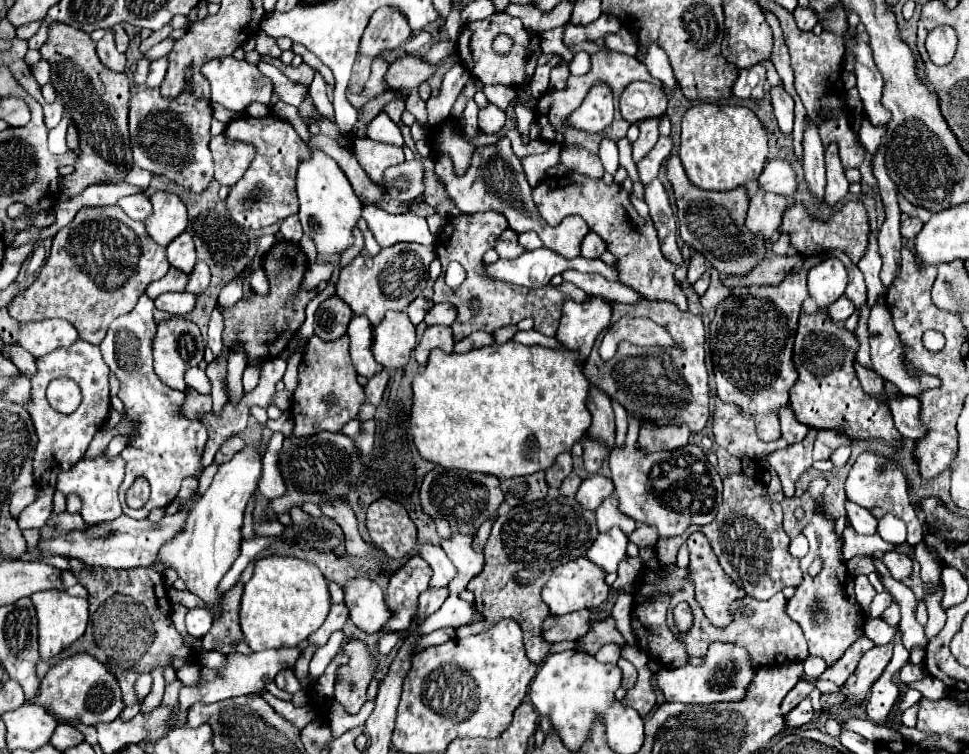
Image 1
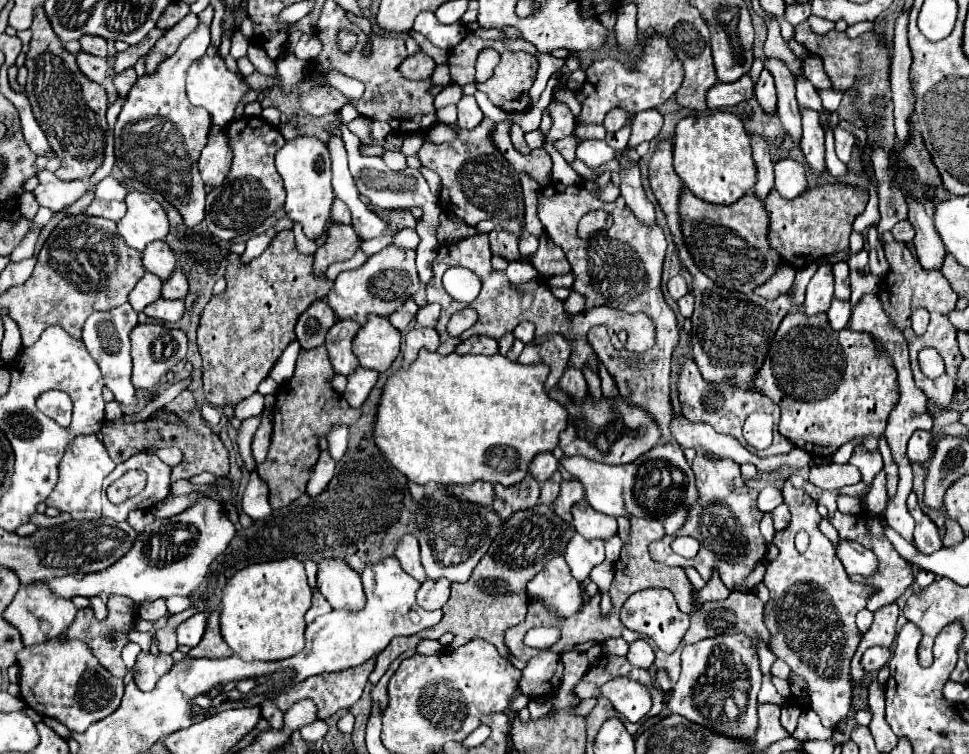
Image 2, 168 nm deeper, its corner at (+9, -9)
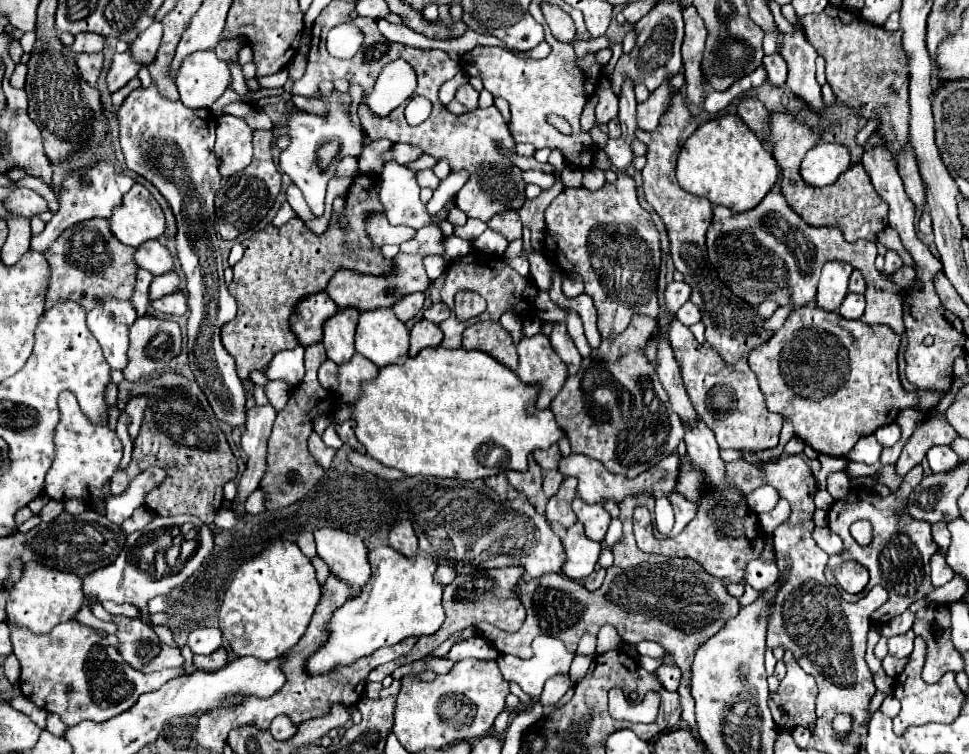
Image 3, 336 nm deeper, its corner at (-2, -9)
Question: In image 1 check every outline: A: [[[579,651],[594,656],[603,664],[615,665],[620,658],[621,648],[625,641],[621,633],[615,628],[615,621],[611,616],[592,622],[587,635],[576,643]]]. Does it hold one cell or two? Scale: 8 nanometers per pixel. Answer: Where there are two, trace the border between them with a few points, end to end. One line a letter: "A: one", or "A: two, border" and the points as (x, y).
A: two, border (620, 648), (614, 642), (608, 642), (603, 644), (594, 656)

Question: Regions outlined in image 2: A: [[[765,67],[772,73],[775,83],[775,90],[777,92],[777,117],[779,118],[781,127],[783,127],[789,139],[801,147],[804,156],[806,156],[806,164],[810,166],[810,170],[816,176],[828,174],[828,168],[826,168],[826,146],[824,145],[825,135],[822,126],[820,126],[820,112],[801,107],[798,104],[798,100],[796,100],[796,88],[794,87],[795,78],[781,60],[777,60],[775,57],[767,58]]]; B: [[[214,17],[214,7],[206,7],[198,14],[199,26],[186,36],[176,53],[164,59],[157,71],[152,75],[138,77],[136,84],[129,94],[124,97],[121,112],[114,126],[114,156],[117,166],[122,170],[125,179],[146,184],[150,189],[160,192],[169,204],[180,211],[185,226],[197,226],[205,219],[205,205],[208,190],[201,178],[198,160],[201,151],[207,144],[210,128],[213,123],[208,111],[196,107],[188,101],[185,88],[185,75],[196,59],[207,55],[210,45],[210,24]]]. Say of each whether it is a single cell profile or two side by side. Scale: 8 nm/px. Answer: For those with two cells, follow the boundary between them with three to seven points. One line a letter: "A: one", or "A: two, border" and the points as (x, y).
A: two, border (800, 106), (799, 112), (802, 121), (800, 145)
B: one

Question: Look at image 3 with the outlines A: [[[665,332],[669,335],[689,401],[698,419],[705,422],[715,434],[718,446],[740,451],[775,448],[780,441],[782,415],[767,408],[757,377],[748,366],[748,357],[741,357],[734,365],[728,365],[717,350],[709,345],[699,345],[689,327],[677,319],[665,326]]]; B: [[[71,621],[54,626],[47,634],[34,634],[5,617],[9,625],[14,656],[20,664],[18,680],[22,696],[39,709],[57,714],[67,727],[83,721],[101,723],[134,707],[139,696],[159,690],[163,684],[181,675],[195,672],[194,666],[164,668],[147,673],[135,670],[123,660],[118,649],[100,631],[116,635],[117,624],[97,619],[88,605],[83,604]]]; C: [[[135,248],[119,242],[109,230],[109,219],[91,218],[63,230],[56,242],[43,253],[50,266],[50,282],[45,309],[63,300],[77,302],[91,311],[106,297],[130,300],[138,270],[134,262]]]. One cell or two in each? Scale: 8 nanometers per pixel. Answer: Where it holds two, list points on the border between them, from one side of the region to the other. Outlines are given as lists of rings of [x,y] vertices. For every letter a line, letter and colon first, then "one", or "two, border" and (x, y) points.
A: one
B: two, border (72, 619), (86, 624), (99, 631)
C: one

